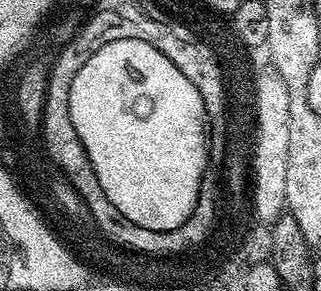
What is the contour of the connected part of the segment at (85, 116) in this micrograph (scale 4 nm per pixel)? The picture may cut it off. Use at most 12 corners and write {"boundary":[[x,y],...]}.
{"boundary":[[152,44],[103,45],[68,93],[100,187],[134,225],[186,221],[202,97]]}

